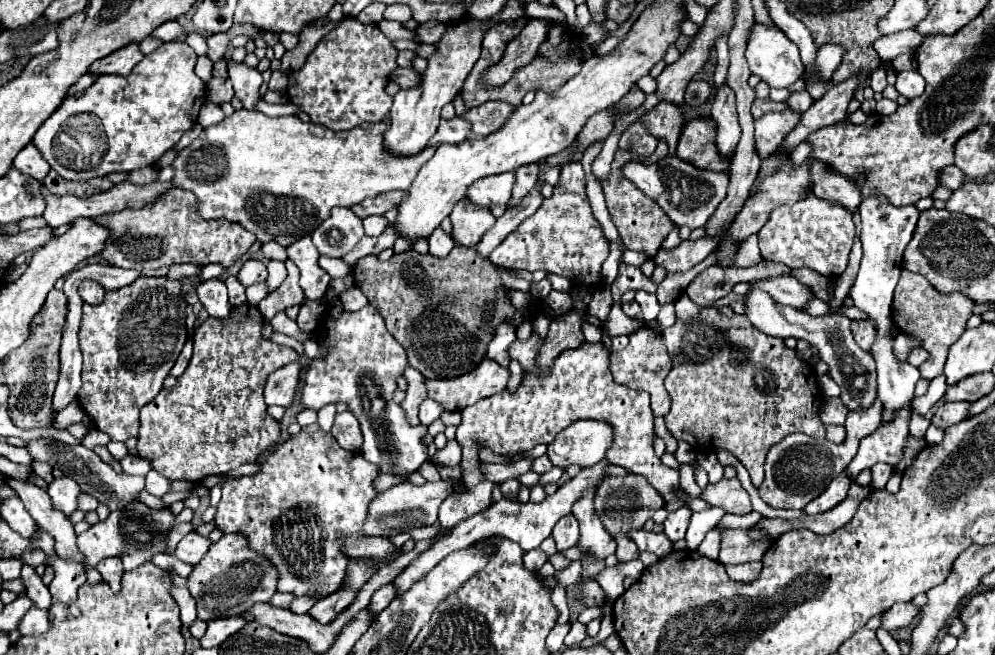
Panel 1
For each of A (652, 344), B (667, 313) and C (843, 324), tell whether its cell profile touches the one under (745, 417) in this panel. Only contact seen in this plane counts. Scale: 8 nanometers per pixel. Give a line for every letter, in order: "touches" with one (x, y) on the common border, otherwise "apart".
A: touches (667, 373)
B: touches (675, 317)
C: touches (761, 330)

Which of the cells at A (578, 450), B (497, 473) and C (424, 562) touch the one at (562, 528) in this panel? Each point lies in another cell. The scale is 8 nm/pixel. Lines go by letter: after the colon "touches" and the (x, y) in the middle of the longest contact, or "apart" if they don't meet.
A: apart
B: apart
C: touches (557, 522)

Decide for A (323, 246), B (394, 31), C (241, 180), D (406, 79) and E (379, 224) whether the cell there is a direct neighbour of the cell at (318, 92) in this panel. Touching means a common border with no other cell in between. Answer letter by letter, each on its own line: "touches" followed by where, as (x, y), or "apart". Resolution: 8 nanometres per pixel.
A: apart
B: touches (384, 33)
C: touches (347, 129)
D: touches (390, 72)
E: apart

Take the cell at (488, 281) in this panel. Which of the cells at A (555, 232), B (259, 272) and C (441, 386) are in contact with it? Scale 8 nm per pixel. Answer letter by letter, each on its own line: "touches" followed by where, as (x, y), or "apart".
A: touches (492, 262)
B: apart
C: touches (459, 375)

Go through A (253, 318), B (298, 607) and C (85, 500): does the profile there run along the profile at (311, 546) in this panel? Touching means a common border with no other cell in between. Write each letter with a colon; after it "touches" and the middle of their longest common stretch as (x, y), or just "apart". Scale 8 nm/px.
A: touches (267, 451)
B: touches (308, 595)
C: apart

